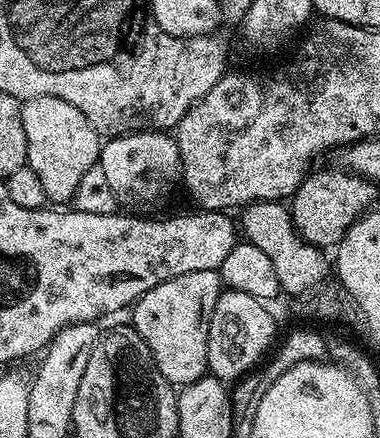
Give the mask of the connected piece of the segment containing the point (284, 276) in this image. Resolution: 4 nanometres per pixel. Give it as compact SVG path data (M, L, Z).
M282 201L272 203L252 203L241 212L240 231L245 242L256 245L272 261L276 268L276 278L280 281L283 292L290 297L310 291L321 283L327 282L332 267L326 264L327 252L320 247L305 243L290 219L287 204Z

